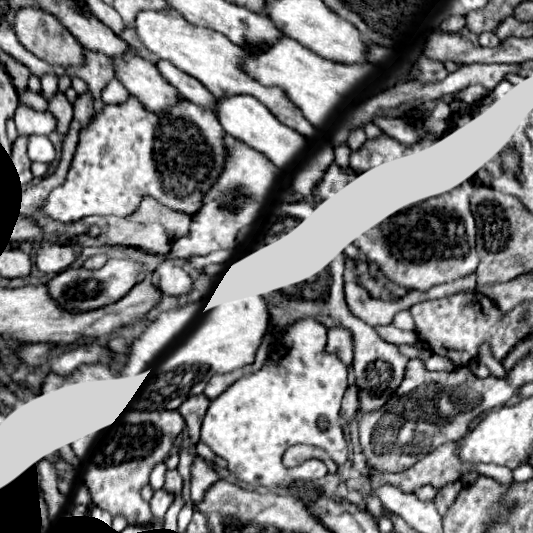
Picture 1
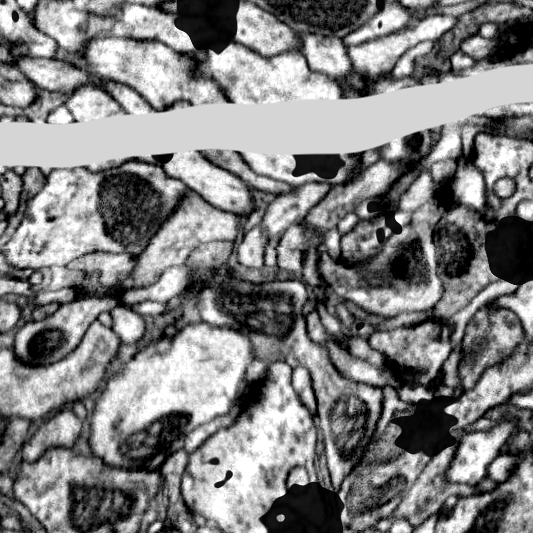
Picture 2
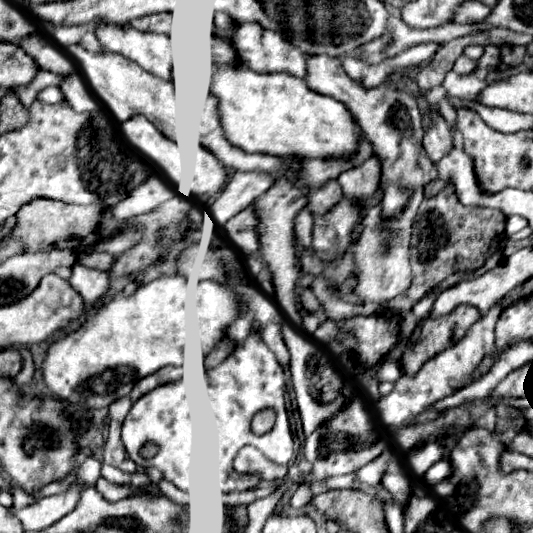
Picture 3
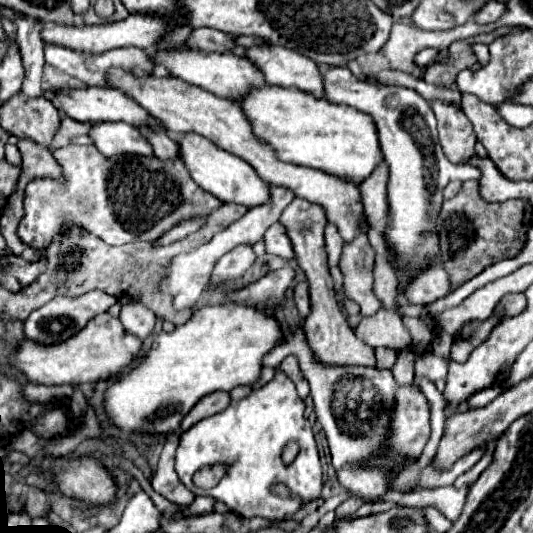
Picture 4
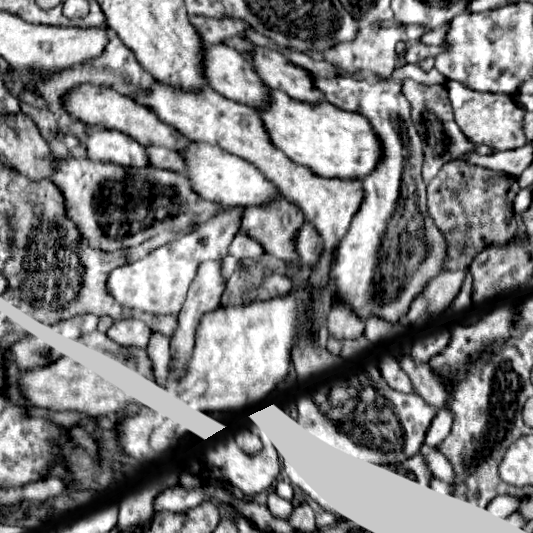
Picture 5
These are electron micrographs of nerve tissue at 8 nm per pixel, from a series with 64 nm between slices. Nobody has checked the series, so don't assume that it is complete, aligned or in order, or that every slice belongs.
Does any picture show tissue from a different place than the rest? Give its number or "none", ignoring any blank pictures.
none

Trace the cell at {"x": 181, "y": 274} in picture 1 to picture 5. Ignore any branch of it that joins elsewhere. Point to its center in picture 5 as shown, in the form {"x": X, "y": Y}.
{"x": 131, "y": 332}

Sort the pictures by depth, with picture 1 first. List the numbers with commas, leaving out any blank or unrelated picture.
1, 2, 3, 4, 5

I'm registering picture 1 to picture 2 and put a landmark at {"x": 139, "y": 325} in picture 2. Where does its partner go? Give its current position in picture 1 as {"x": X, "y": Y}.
{"x": 194, "y": 285}

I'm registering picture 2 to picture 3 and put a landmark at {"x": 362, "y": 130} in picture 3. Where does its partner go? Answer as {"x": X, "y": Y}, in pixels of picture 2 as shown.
{"x": 376, "y": 160}

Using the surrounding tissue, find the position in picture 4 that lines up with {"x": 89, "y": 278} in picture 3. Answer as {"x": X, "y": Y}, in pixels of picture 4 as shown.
{"x": 132, "y": 314}

